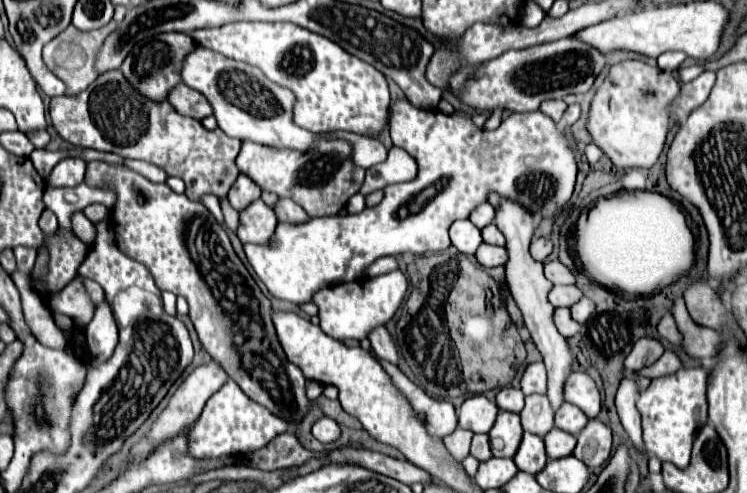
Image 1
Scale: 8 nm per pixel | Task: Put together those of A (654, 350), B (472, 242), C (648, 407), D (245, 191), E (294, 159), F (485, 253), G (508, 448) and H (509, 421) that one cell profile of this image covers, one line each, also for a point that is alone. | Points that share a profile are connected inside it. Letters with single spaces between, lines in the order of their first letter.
A
B
C
D
E
F
G H

